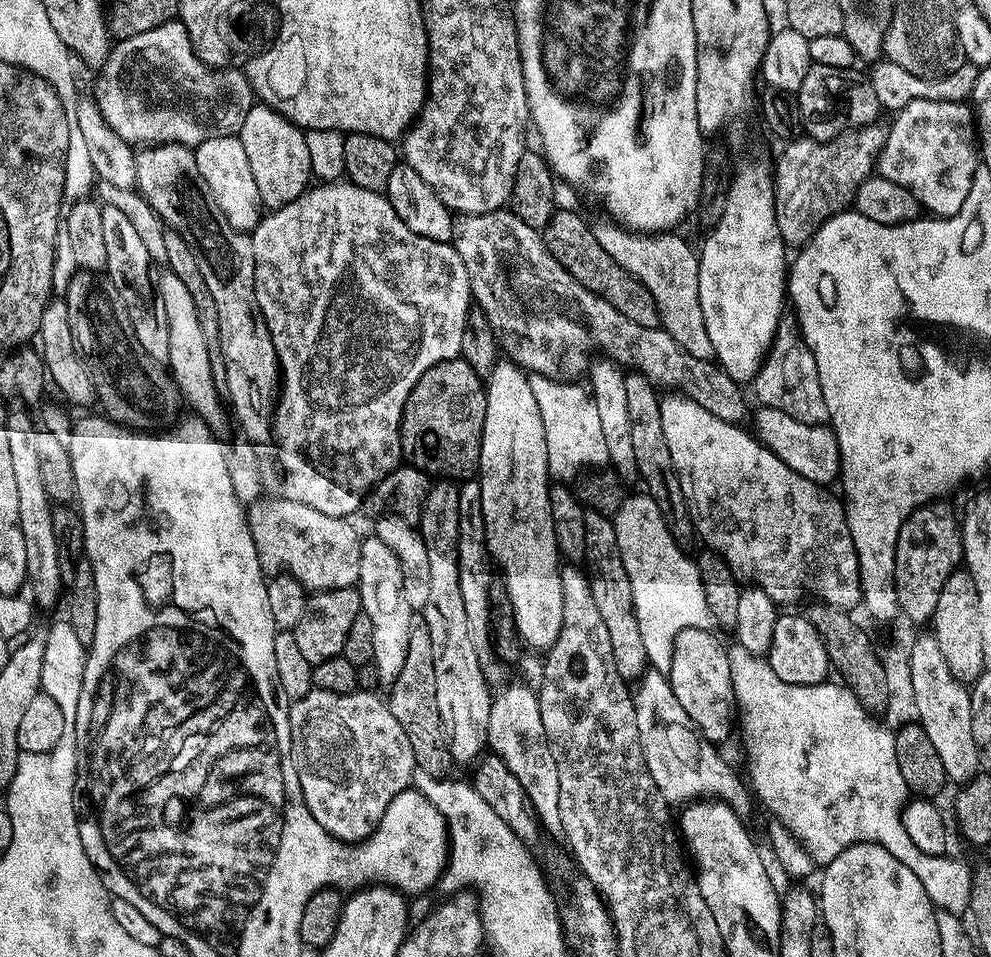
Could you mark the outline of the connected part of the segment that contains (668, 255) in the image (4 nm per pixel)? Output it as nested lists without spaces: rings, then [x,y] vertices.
[[[593,223],[592,233],[594,238],[598,238],[602,250],[606,250],[606,254],[610,254],[610,258],[614,258],[614,262],[618,262],[618,266],[622,266],[622,270],[626,270],[635,280],[640,280],[642,286],[646,286],[646,290],[650,292],[650,298],[654,298],[656,303],[656,309],[660,315],[660,327],[670,334],[670,338],[674,338],[674,342],[678,342],[678,346],[682,350],[686,350],[686,354],[694,354],[694,358],[715,361],[714,342],[712,336],[706,330],[706,318],[702,318],[702,306],[698,302],[700,258],[697,249],[695,247],[692,249],[682,237],[675,236],[677,233],[672,230],[645,234],[621,230],[611,223],[608,224]]]

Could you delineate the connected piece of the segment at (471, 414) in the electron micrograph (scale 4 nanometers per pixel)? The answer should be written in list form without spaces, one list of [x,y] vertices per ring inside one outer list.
[[[443,360],[418,378],[404,402],[400,411],[400,455],[425,474],[437,472],[435,475],[440,478],[467,477],[480,467],[485,422],[486,386],[482,378],[465,360]]]

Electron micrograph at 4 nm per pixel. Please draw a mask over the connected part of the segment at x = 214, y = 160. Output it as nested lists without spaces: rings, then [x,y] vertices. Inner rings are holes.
[[[239,135],[210,138],[206,142],[195,145],[198,174],[206,178],[210,190],[214,194],[214,202],[226,214],[226,222],[234,226],[234,230],[251,233],[262,215],[262,205],[258,186],[254,186],[254,173],[250,170],[250,161],[246,159],[246,149],[242,146]]]

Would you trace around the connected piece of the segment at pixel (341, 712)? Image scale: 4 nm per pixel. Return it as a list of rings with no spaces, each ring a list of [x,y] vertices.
[[[313,687],[312,691],[306,693],[302,698],[291,701],[288,710],[290,730],[292,731],[292,756],[296,759],[296,773],[298,774],[298,782],[302,786],[302,794],[304,795],[306,806],[310,810],[310,814],[314,814],[318,826],[322,826],[331,836],[345,842],[366,840],[368,835],[375,830],[376,824],[380,821],[386,806],[392,800],[394,794],[398,794],[412,784],[412,776],[417,770],[414,750],[410,746],[410,738],[406,738],[406,730],[402,730],[402,722],[398,722],[398,718],[394,718],[394,714],[388,708],[387,703],[381,697],[379,700],[375,696],[376,694],[372,690],[331,692],[330,690]]]

